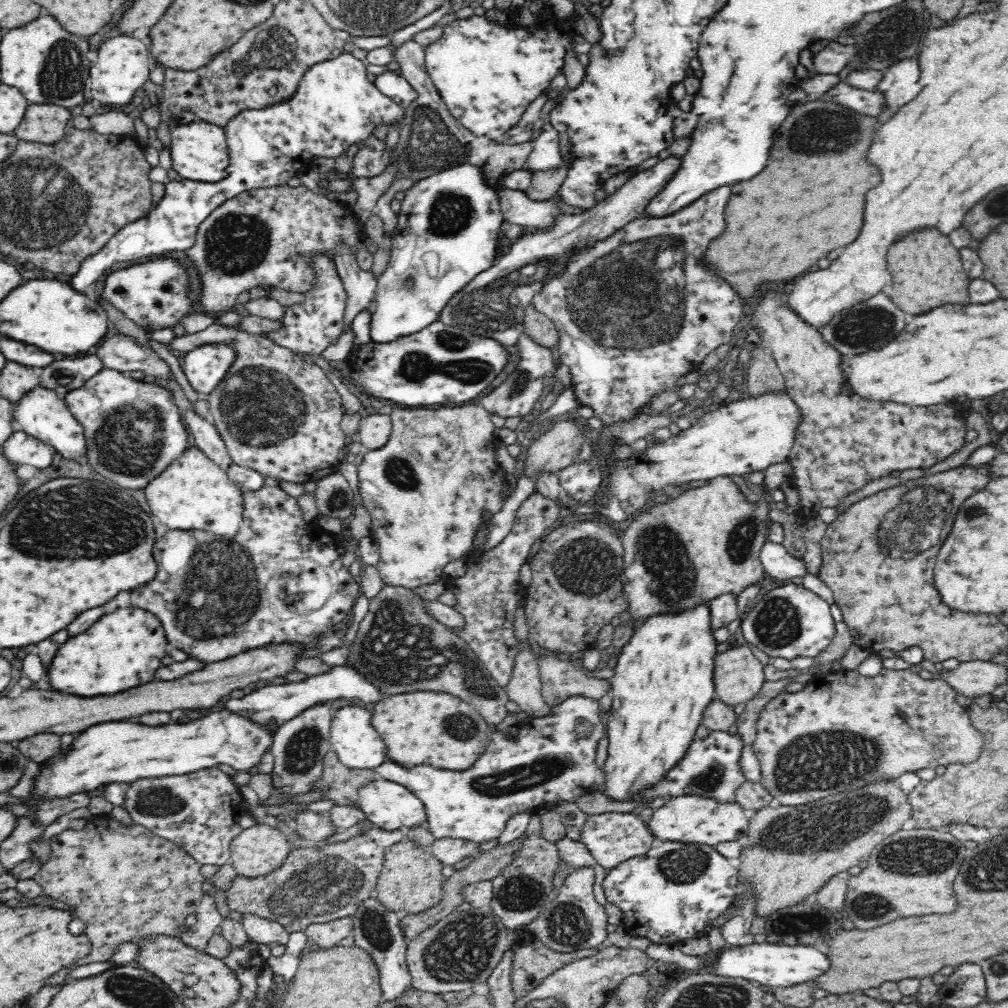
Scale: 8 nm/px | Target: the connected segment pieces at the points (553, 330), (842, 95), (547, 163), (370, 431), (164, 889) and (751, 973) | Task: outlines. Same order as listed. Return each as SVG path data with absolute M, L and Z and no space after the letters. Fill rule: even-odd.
M533 304L528 305L524 311L523 336L528 336L539 346L550 349L559 341L558 329L550 317L540 313Z
M840 83L830 91L831 102L850 108L858 114L878 117L885 110L884 94L873 90L854 88L848 83Z
M556 129L544 131L533 142L532 152L526 158L525 168L535 168L535 170L552 170L562 164L562 154L560 153L560 136Z
M375 413L360 420L356 438L369 451L379 450L388 442L392 429L390 415Z
M91 815L86 819L87 823L80 830L66 829L60 832L60 834L50 838L49 845L51 846L51 851L49 857L33 876L33 879L42 886L45 896L56 900L62 900L62 902L65 902L68 906L72 906L77 918L84 921L86 924L84 934L87 935L91 943L91 952L88 953L85 958L73 964L79 967L94 962L110 962L117 947L130 942L138 943L140 940L143 940L145 936L164 935L172 936L172 938L178 937L181 932L180 926L185 924L184 920L186 920L190 914L195 914L198 904L200 904L200 899L204 896L202 884L204 884L206 878L204 878L204 875L201 873L201 864L196 862L182 847L174 844L172 841L153 834L145 826L134 822L131 825L125 826L110 815Z
M750 944L739 948L728 948L721 951L712 968L708 972L728 978L743 978L760 984L765 989L786 988L796 984L808 983L812 978L826 974L830 968L830 960L825 954L812 948L811 944Z

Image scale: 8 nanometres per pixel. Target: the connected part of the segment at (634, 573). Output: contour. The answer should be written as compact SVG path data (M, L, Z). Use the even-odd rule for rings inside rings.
M717 477L702 484L684 487L684 489L684 492L678 498L674 498L674 500L662 502L662 504L655 502L654 505L648 506L647 511L641 511L641 514L636 516L636 519L628 527L624 527L624 532L619 532L619 538L624 546L624 550L626 550L623 574L625 579L623 590L629 601L626 617L637 624L657 614L679 613L698 604L706 604L710 600L722 596L722 594L734 594L738 598L746 588L757 584L758 580L765 576L762 570L762 561L760 561L759 557L760 548L764 546L764 542L766 542L767 535L769 534L769 514L770 509L774 505L766 502L764 497L761 497L759 502L749 502L740 491L740 486L730 477Z

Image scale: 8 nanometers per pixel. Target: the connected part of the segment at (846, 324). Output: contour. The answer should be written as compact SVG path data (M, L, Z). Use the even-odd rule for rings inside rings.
M878 292L878 296L872 296L868 300L841 310L830 322L827 322L827 325L821 326L818 332L842 356L862 354L867 350L882 348L894 340L895 336L902 332L902 328L906 326L910 317L908 314L904 314L900 308L896 308L896 304L886 294Z

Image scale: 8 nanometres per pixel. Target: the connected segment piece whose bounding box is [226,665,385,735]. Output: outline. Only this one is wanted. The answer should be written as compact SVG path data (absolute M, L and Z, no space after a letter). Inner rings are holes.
M340 665L332 667L327 673L309 676L303 681L254 687L247 690L240 700L232 698L226 704L226 708L236 712L236 714L242 714L242 716L248 716L248 718L256 720L258 724L264 724L263 728L275 735L281 724L298 716L300 712L304 712L310 706L316 706L316 704L322 704L322 702L331 702L339 698L365 705L370 704L370 702L377 703L384 696L382 691L374 683L370 683L360 671L348 665Z

